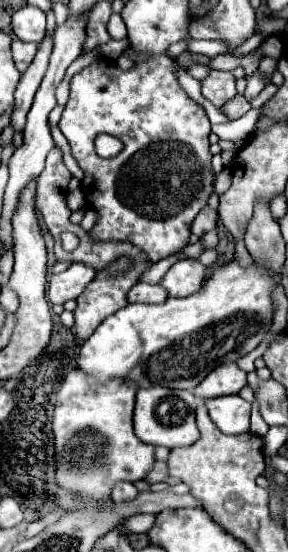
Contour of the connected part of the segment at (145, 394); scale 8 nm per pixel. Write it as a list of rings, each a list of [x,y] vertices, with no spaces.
[[[155,386],[149,390],[139,390],[137,392],[137,402],[135,402],[135,436],[153,446],[167,446],[167,448],[177,448],[177,446],[191,446],[199,440],[199,430],[195,424],[195,410],[197,410],[197,398],[189,390],[173,390],[173,418],[157,418],[157,406],[163,400],[169,400],[171,390],[163,386]]]

